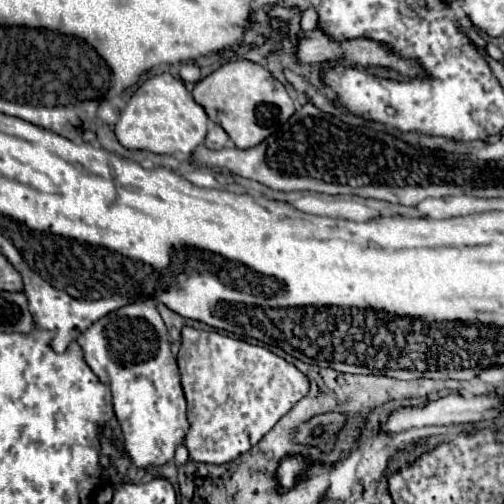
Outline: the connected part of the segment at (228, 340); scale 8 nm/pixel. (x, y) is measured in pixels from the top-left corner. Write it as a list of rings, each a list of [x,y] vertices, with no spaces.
[[[189,326],[181,330],[179,372],[189,420],[185,444],[195,462],[235,460],[255,446],[309,390],[307,376],[265,346]]]

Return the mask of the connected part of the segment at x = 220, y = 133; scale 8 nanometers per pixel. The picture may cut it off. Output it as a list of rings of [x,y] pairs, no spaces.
[[[217,124],[209,126],[207,138],[205,138],[205,146],[211,148],[211,150],[219,150],[219,148],[223,148],[225,144],[227,144],[227,132],[225,132],[221,126],[217,126]]]

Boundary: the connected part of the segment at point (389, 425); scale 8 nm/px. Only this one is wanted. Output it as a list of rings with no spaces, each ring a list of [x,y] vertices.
[[[447,394],[423,406],[399,406],[395,408],[385,422],[381,422],[379,430],[385,434],[401,434],[411,428],[425,428],[425,426],[457,426],[457,424],[471,424],[479,420],[493,420],[499,414],[499,396],[473,396],[463,398],[459,394]]]

